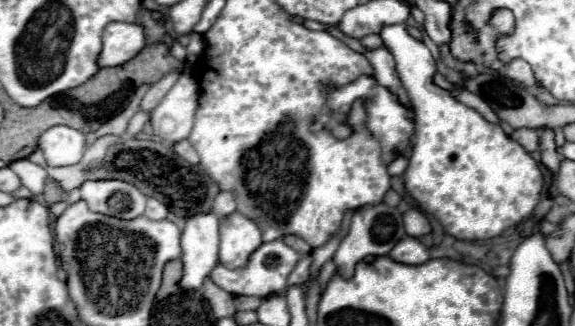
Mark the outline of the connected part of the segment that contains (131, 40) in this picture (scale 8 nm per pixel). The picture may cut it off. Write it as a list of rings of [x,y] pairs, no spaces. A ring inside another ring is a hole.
[[[111,23],[103,31],[99,67],[117,67],[133,59],[145,45],[143,29],[137,23]]]

